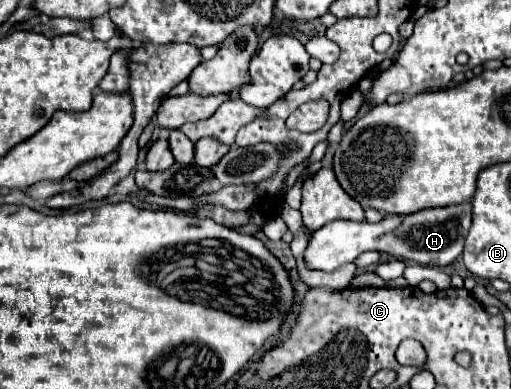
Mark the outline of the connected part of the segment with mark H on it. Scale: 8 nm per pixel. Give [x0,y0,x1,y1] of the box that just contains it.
[305,203,471,271]

